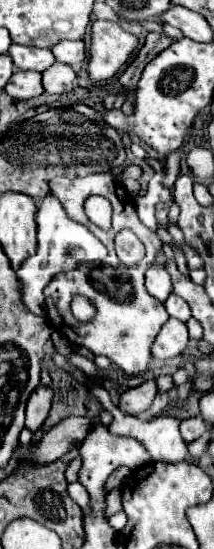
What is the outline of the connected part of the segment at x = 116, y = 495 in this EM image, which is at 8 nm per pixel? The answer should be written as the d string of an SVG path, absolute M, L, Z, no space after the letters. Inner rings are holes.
M112 489L106 497L106 517L109 518L122 510L122 493L120 489Z

